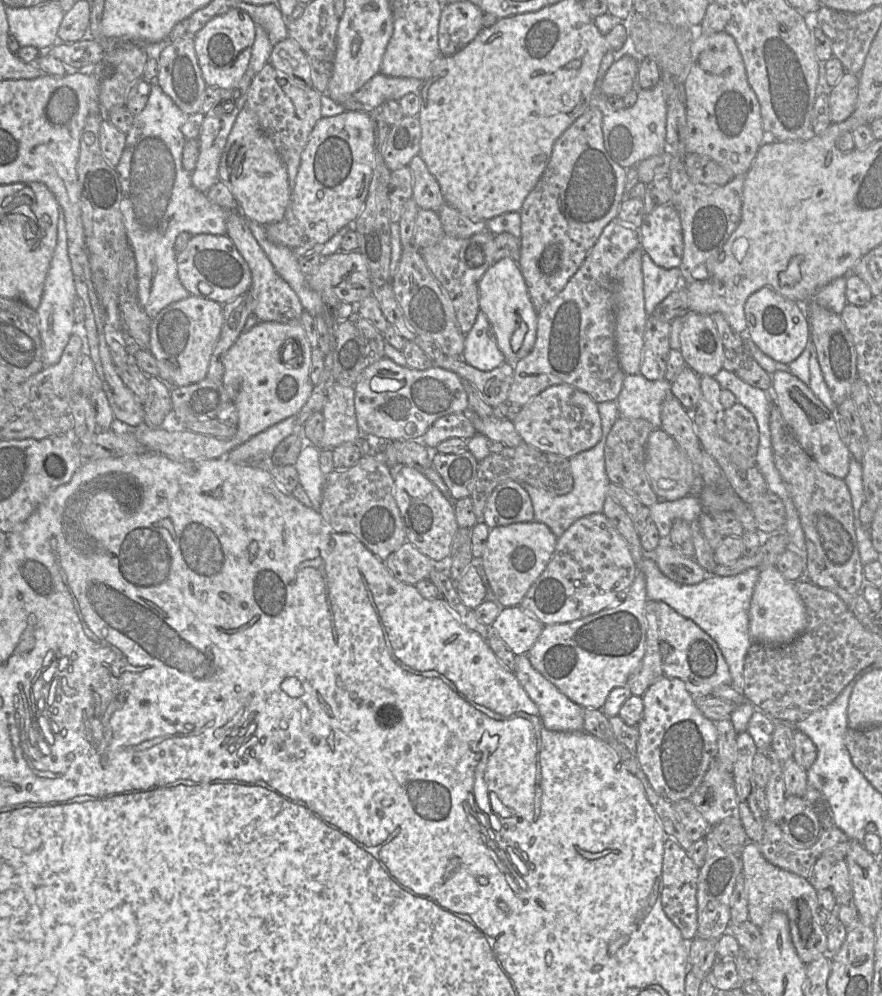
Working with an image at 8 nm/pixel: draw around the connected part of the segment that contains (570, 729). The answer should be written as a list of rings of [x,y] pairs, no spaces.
[[[527,654],[516,655],[514,675],[537,707],[546,729],[562,733],[584,733],[584,708],[571,701],[534,669]]]

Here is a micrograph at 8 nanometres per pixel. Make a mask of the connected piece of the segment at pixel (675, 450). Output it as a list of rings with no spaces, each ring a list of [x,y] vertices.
[[[661,428],[648,436],[645,471],[659,500],[674,501],[691,494],[695,468],[675,440]]]

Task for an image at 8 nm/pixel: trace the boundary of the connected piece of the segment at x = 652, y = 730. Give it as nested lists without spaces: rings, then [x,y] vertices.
[[[661,676],[642,696],[644,710],[636,726],[639,732],[635,756],[652,788],[670,802],[687,800],[695,792],[711,762],[717,757],[717,730],[715,722],[706,718],[694,703],[685,683],[679,678]]]

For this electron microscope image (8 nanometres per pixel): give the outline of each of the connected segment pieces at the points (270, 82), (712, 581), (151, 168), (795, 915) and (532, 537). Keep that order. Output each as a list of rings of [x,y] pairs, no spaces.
[[[267,63],[251,81],[246,106],[256,113],[262,131],[271,139],[285,163],[292,196],[302,152],[314,126],[322,118],[321,94],[313,87],[301,87],[291,83]]]
[[[647,554],[637,566],[638,570],[645,575],[646,594],[649,600],[666,603],[680,615],[694,621],[715,640],[728,665],[732,678],[731,686],[743,694],[744,661],[752,644],[749,635],[749,608],[760,570],[749,568],[732,576],[708,574],[708,577],[700,583],[686,585],[665,576],[656,562],[651,557],[647,557]]]
[[[153,78],[150,82],[150,95],[147,104],[143,111],[134,117],[133,125],[130,131],[126,134],[125,147],[122,152],[120,161],[116,166],[116,171],[119,176],[119,182],[122,190],[122,200],[120,203],[120,209],[123,215],[124,226],[126,229],[127,237],[129,239],[132,251],[134,253],[136,261],[136,273],[138,281],[138,300],[140,305],[143,307],[146,314],[154,319],[155,316],[165,307],[171,303],[177,302],[179,300],[187,298],[190,294],[181,284],[178,278],[177,272],[177,262],[176,262],[176,251],[174,250],[174,243],[176,237],[181,232],[188,232],[192,236],[199,234],[213,234],[213,235],[226,235],[226,219],[229,216],[229,211],[239,211],[239,210],[227,210],[212,202],[203,193],[197,190],[191,182],[191,173],[187,172],[182,166],[182,153],[186,142],[186,138],[182,132],[182,127],[187,120],[187,115],[174,103],[174,101],[162,90],[158,84],[157,78]]]
[[[748,841],[742,851],[743,875],[747,893],[749,920],[761,927],[773,912],[787,915],[793,945],[804,964],[809,964],[827,953],[827,934],[819,920],[817,890],[808,879],[778,868],[769,863],[761,854],[758,844]]]
[[[537,521],[490,529],[481,563],[496,602],[501,607],[519,606],[553,556],[557,539],[546,524]]]

